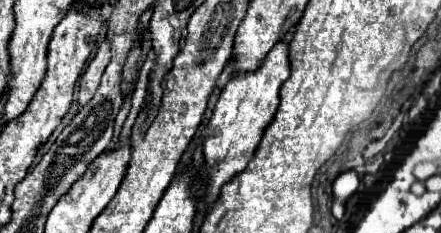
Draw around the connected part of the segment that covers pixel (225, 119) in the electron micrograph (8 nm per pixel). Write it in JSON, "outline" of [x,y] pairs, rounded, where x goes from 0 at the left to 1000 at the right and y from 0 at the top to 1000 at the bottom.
{"outline":[[[644,159],[639,176],[626,185],[626,202],[599,253],[599,279],[590,279],[590,296],[580,296],[580,313],[526,330],[490,442],[485,494],[472,519],[476,571],[463,605],[463,700],[467,700],[467,742],[476,751],[472,794],[463,811],[467,897],[476,897],[494,863],[503,794],[512,794],[531,751],[540,751],[544,734],[558,725],[558,708],[576,674],[576,648],[599,579],[599,554],[621,511],[621,485],[635,442],[635,416],[630,416],[635,365],[658,322],[653,167],[658,159]]]}

